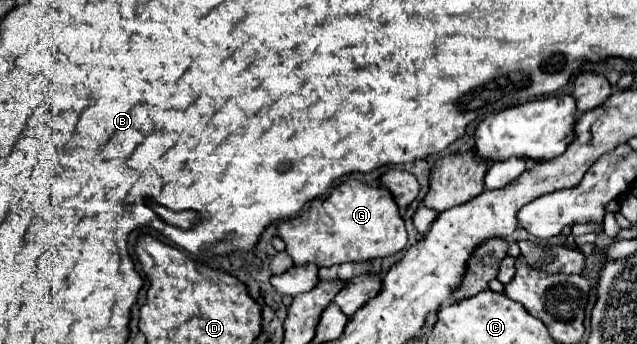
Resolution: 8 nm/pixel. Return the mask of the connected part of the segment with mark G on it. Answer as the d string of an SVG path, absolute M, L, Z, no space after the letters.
M347 179L335 189L331 189L329 197L313 203L299 217L287 219L277 225L277 235L285 243L285 253L293 259L293 265L283 275L273 275L271 285L281 295L299 295L311 291L317 283L317 267L331 267L351 261L369 261L375 257L389 257L399 253L407 245L405 223L399 215L397 203L391 193L383 187L369 187L363 181Z

